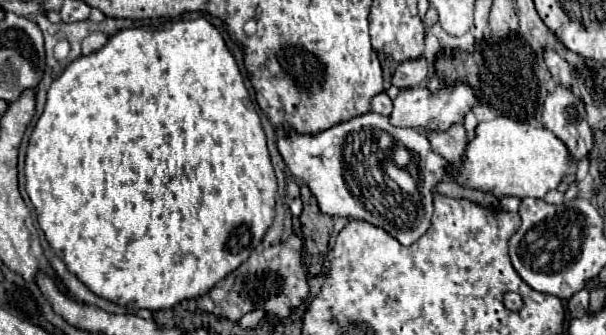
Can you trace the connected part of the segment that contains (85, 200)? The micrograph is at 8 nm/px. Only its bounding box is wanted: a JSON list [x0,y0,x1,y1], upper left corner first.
[26,17,276,309]

